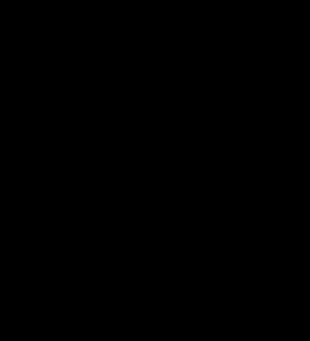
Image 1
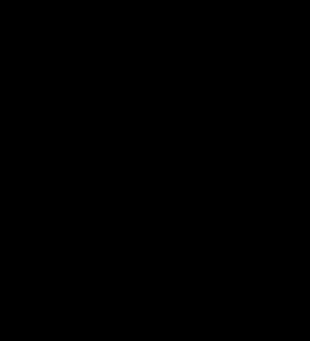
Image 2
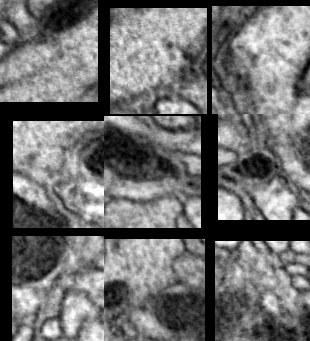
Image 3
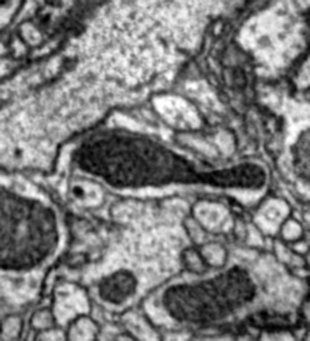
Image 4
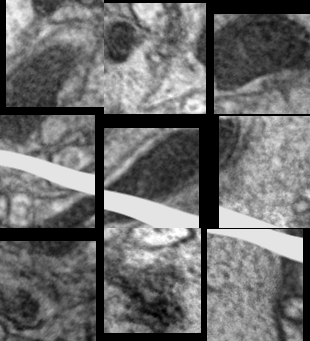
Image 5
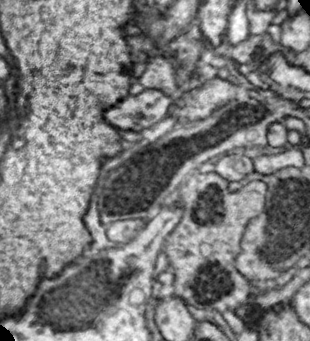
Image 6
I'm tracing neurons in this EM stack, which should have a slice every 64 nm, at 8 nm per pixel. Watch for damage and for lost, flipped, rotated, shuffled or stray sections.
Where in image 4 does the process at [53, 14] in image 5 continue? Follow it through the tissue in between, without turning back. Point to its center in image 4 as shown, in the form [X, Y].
[135, 325]

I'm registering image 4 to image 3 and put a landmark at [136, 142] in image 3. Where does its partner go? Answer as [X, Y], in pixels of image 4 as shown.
[142, 140]

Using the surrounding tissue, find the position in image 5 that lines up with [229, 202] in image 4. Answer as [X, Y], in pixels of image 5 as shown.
[65, 195]

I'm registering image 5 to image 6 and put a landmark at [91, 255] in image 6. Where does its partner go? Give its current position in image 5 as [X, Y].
[235, 94]

